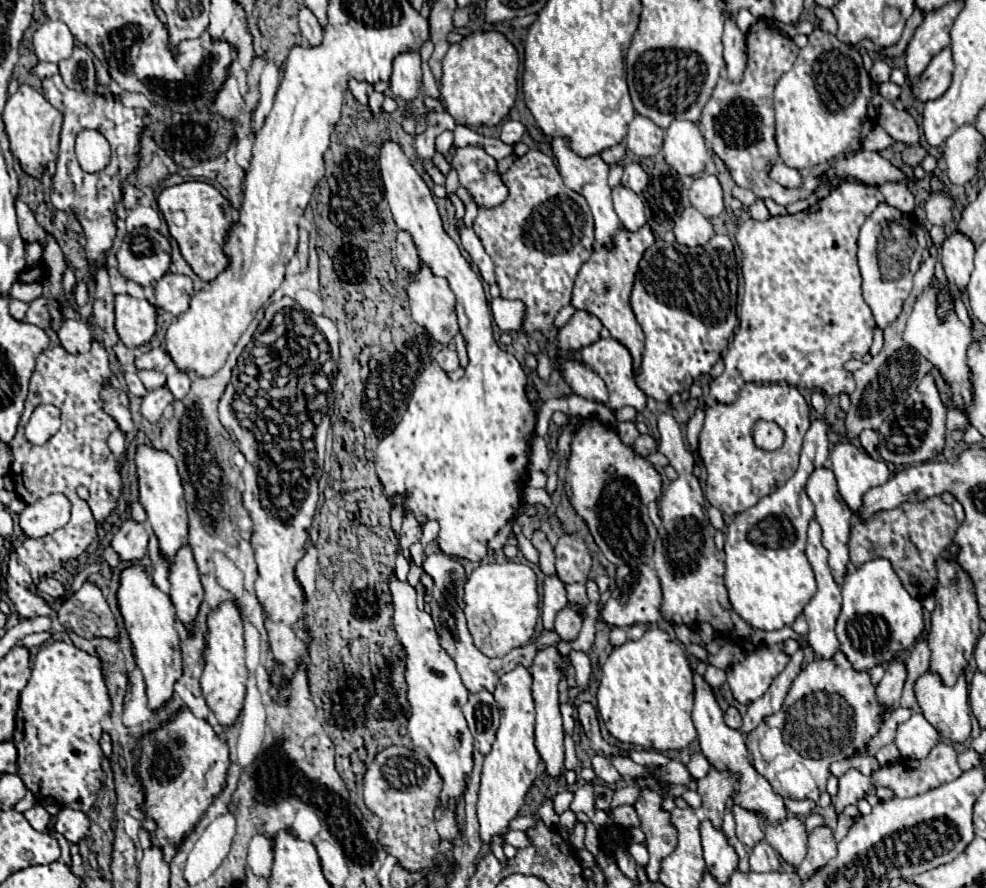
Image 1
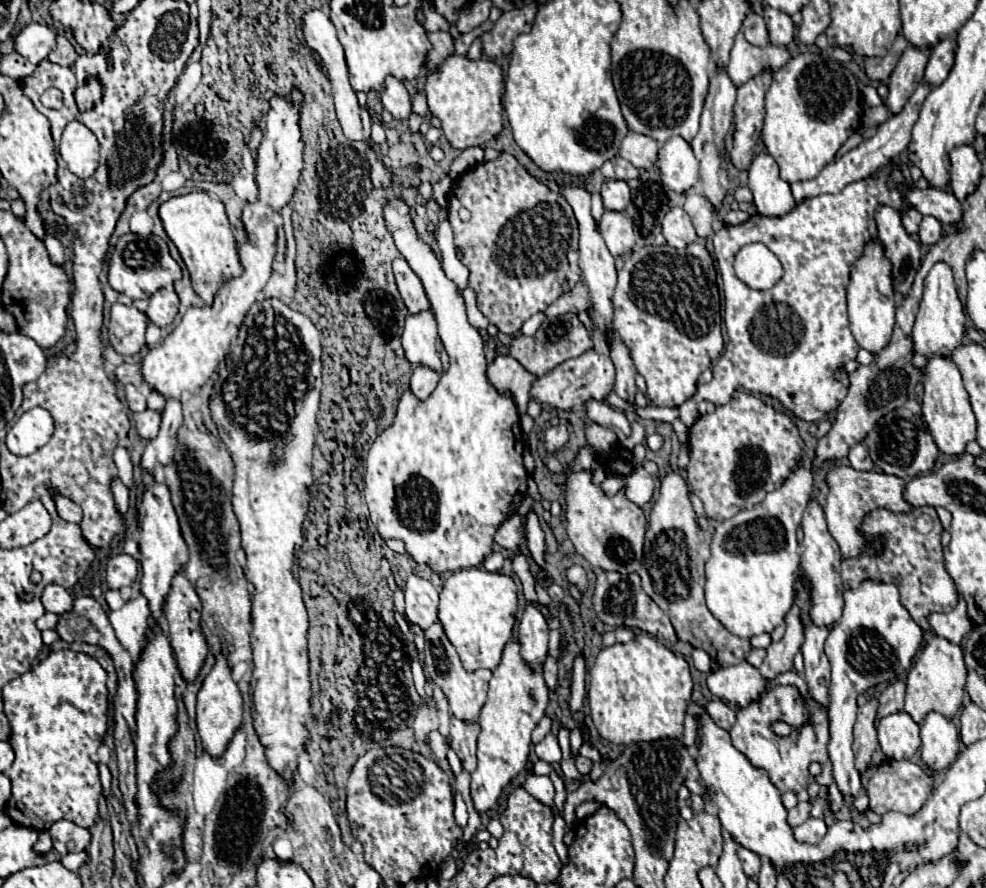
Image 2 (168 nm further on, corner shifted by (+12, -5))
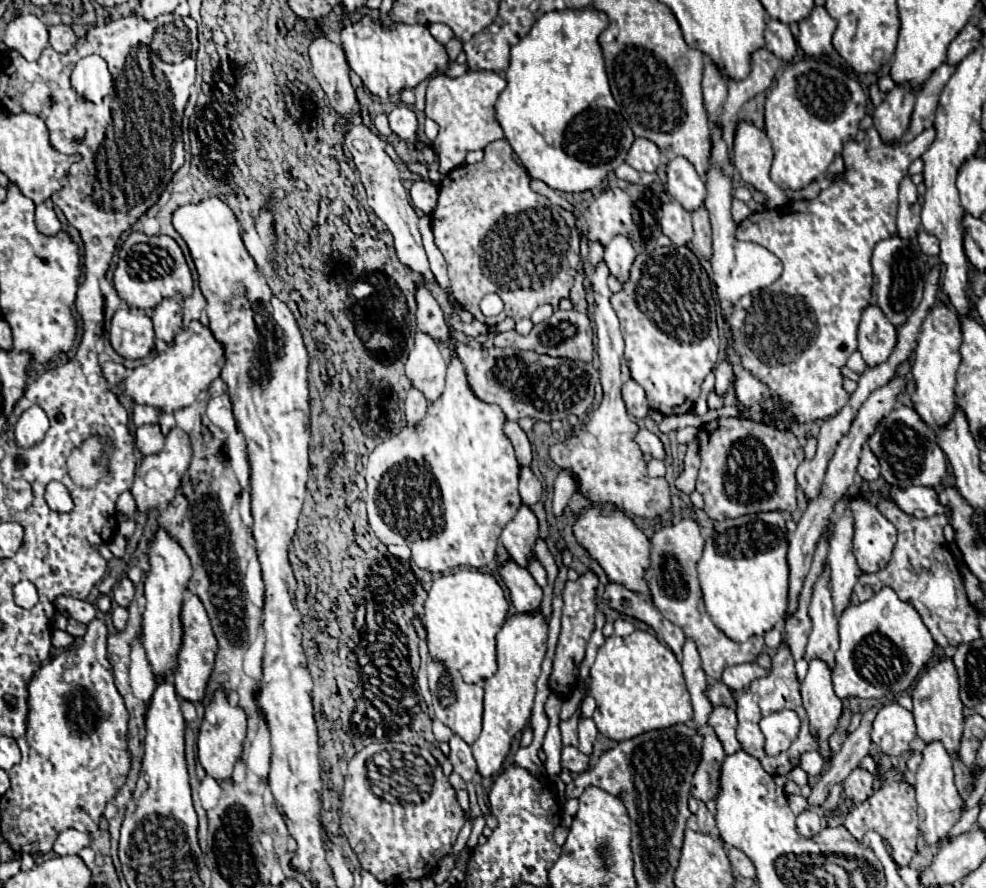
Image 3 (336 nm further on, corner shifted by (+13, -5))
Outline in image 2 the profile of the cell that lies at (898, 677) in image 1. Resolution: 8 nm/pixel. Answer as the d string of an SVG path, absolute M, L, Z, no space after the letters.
M871 698L857 712L853 752L855 752L855 768L861 774L865 774L867 768L871 766L871 754L879 746L877 730L875 730L875 714L877 714L877 700L875 698Z

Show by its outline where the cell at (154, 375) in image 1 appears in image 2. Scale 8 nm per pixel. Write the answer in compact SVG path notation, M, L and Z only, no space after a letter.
M147 390L145 394L147 394L147 406L151 410L155 410L155 412L161 414L163 412L163 406L165 406L165 398L159 392L155 392L155 390Z

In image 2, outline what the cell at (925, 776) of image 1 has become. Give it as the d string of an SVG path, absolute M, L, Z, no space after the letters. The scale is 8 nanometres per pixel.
M885 760L881 766L875 768L875 772L869 778L869 784L867 784L869 808L867 810L875 814L885 814L889 810L895 810L901 814L915 814L919 812L919 808L923 806L931 790L933 790L933 778L921 766L909 760Z

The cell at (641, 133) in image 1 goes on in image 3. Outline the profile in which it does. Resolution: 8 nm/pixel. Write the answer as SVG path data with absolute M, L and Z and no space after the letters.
M636 138L626 156L626 164L636 168L638 172L656 172L660 162L662 162L662 152L648 138Z

